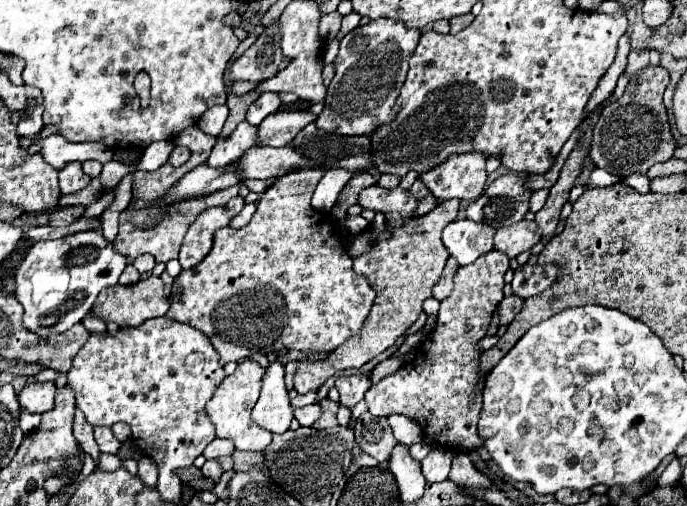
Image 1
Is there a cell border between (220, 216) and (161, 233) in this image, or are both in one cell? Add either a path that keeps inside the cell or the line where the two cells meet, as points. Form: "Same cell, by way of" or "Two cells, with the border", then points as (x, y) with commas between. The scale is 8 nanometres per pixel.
Two cells, with the border (178, 259), (184, 236), (190, 224), (208, 208), (225, 206), (228, 200), (239, 196)

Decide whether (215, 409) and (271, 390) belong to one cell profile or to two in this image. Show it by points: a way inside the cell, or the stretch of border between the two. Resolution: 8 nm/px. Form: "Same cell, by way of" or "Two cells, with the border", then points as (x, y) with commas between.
Two cells, with the border (265, 370), (263, 380), (261, 381), (260, 395), (252, 410), (251, 417), (260, 428), (271, 432), (271, 435), (273, 435)

